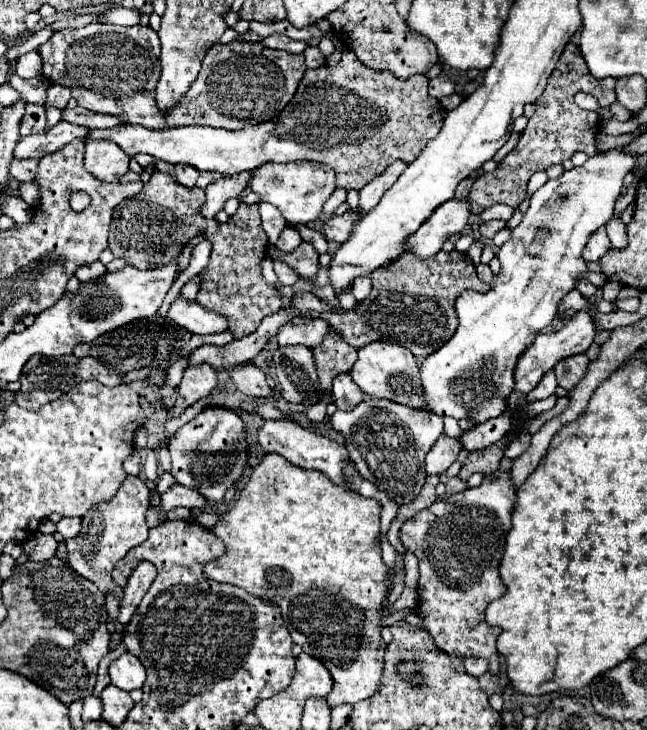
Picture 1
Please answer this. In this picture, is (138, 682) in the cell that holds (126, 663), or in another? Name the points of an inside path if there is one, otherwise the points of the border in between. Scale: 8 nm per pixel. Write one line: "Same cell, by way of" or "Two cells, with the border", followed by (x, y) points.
Same cell, by way of (132, 672)

